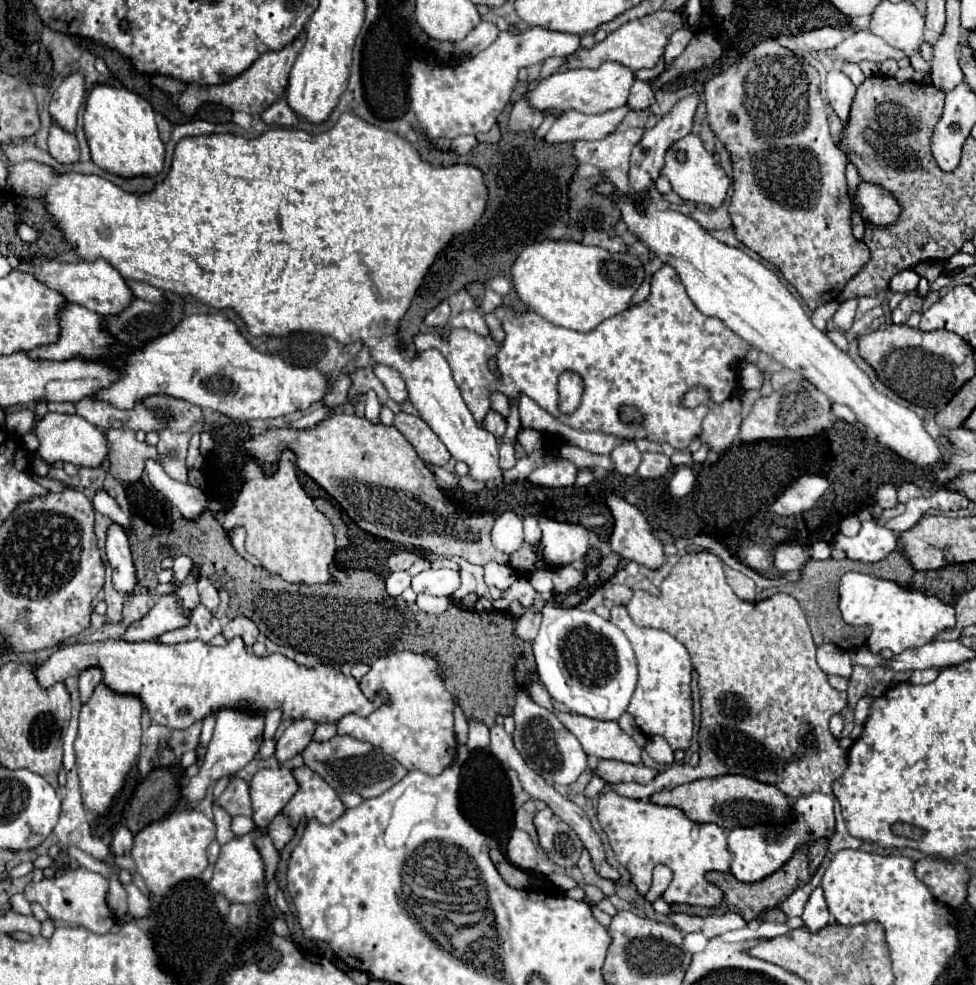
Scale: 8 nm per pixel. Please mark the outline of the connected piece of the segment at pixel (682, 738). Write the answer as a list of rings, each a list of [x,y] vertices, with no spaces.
[[[612,606],[610,620],[630,640],[638,664],[638,686],[628,704],[628,714],[632,714],[636,726],[644,732],[644,736],[662,736],[672,746],[672,750],[686,750],[690,746],[694,728],[690,688],[692,662],[688,650],[666,630],[638,628],[624,606]]]

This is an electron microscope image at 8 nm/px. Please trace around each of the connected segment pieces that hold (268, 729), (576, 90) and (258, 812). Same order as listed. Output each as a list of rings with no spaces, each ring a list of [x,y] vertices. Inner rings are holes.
[[[272,710],[266,714],[266,720],[264,720],[264,738],[266,740],[270,740],[272,736],[274,736],[274,732],[276,732],[276,728],[278,728],[278,724],[280,724],[280,712],[278,710]]]
[[[604,62],[596,70],[578,68],[578,70],[554,72],[552,76],[540,80],[534,90],[528,90],[524,98],[538,112],[544,112],[544,110],[566,112],[570,108],[582,114],[602,114],[602,112],[608,112],[626,104],[632,82],[634,82],[634,74],[630,68],[618,62]]]
[[[290,768],[260,770],[250,784],[254,824],[258,828],[266,828],[272,822],[272,818],[296,794],[296,790],[298,790],[298,782]]]

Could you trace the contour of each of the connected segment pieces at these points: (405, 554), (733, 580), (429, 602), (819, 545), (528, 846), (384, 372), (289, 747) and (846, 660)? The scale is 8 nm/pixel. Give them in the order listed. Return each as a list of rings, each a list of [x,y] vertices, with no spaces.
[[[400,550],[398,554],[394,554],[390,558],[390,570],[408,570],[412,566],[412,562],[416,562],[418,558],[424,558],[424,552],[410,552],[410,550]]]
[[[724,564],[724,570],[726,570],[726,580],[730,584],[730,588],[734,590],[734,594],[740,598],[740,600],[746,600],[746,602],[754,602],[754,596],[756,596],[756,584],[752,578],[744,576],[742,572],[738,570],[732,570],[730,566]]]
[[[420,594],[416,598],[416,606],[426,614],[442,614],[448,604],[450,604],[448,598],[436,598],[436,596],[428,596],[428,594]]]
[[[816,542],[810,546],[810,556],[816,560],[826,560],[830,552],[832,552],[832,548],[828,546],[828,542]]]
[[[512,830],[506,846],[506,856],[520,870],[534,870],[538,864],[538,850],[524,830]]]
[[[372,364],[372,370],[376,374],[376,378],[384,384],[384,388],[388,390],[390,398],[394,398],[396,402],[402,402],[408,398],[406,394],[406,386],[404,386],[404,380],[400,378],[400,374],[384,364]]]
[[[306,718],[292,722],[292,724],[284,730],[284,734],[278,738],[274,758],[276,758],[278,762],[286,762],[286,760],[294,758],[296,754],[300,754],[300,752],[308,746],[314,730],[316,730],[316,724],[310,722],[310,720],[306,720]]]
[[[822,644],[818,648],[818,664],[826,674],[838,674],[842,678],[850,678],[852,674],[850,654],[836,644]]]

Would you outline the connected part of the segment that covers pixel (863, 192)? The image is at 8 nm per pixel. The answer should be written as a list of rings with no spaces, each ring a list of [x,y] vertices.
[[[868,182],[860,184],[858,202],[854,204],[854,208],[860,212],[864,222],[872,222],[878,226],[894,224],[900,214],[900,206],[896,198],[888,194],[884,188]]]

